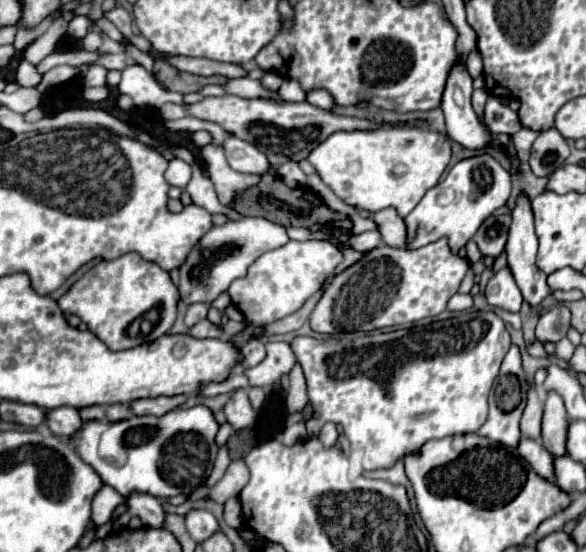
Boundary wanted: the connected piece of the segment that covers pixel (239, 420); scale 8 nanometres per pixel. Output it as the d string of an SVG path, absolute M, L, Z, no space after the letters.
M237 389L237 391L231 395L229 403L225 405L225 415L227 415L227 423L229 423L235 431L241 431L241 429L247 429L247 427L253 427L253 425L255 425L257 413L255 413L255 409L251 407L245 389Z

